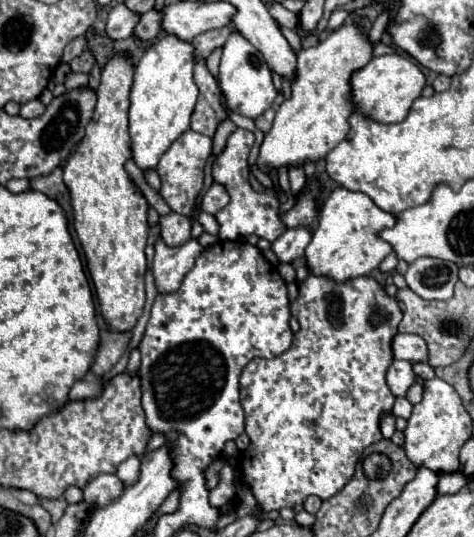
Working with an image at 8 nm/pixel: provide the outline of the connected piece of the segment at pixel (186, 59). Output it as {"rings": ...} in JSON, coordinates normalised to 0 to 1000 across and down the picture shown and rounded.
{"rings":[[[357,61],[327,73],[323,84],[293,110],[276,162],[272,248],[281,263],[276,270],[281,300],[297,315],[331,311],[352,274],[399,240],[403,214],[420,177],[420,166],[407,151],[407,128],[411,128],[407,80],[382,76]]]}

